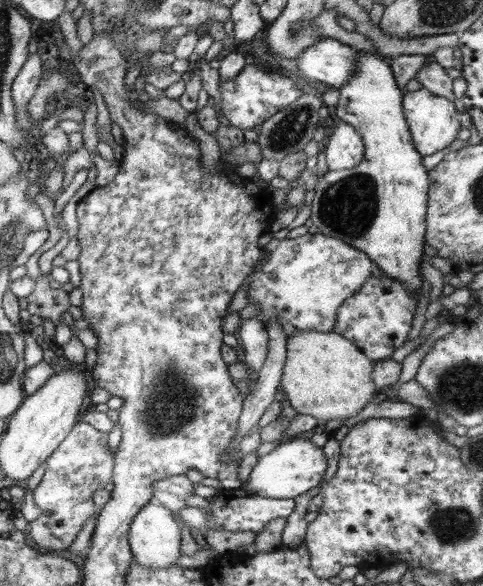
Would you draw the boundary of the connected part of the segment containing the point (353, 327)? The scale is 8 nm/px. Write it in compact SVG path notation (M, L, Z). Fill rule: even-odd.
M387 275L373 276L359 292L344 301L334 331L349 338L374 361L390 360L390 353L402 347L410 333L410 323L418 307L414 292Z

